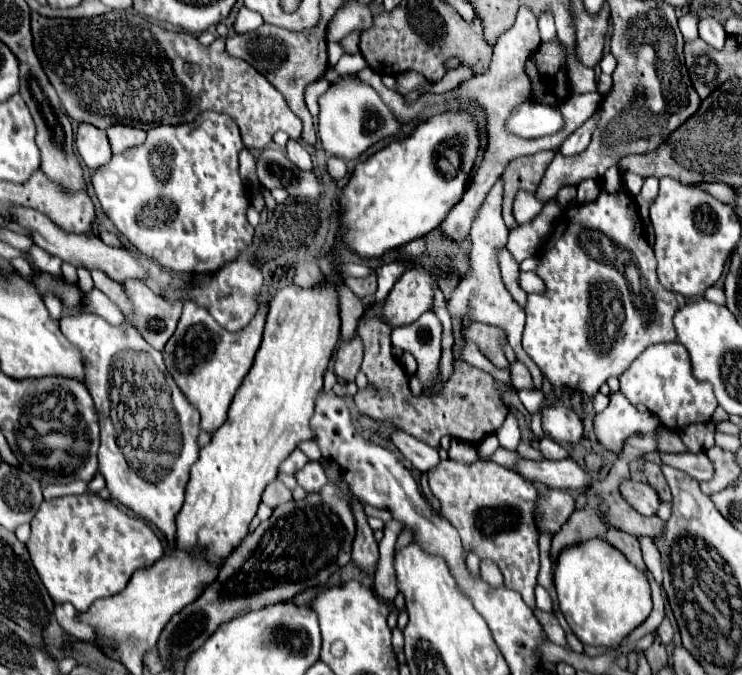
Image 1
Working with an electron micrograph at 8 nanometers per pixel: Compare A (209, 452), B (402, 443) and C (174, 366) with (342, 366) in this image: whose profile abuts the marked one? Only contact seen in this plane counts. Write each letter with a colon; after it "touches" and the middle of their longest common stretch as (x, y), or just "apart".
A: touches (336, 348)
B: apart
C: apart

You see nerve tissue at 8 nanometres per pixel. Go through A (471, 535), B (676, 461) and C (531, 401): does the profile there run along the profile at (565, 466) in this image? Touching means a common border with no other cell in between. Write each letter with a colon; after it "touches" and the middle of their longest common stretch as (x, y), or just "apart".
A: touches (522, 477)
B: apart
C: apart

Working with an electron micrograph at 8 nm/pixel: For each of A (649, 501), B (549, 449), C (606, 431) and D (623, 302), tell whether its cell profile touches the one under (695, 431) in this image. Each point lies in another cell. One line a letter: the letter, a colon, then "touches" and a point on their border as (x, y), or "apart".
A: apart
B: apart
C: apart
D: apart

